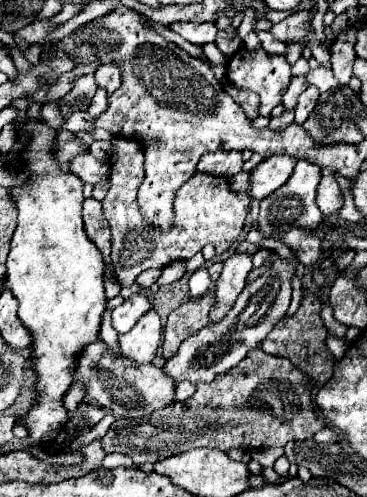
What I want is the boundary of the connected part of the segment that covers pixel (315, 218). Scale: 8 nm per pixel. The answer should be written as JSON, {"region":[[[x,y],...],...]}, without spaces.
{"region":[[[300,159],[294,167],[294,175],[290,177],[290,181],[286,185],[282,185],[276,193],[272,193],[260,201],[258,225],[260,225],[260,231],[264,237],[274,237],[274,235],[270,235],[270,227],[282,229],[282,227],[296,225],[296,227],[304,227],[304,229],[316,229],[316,225],[320,225],[322,211],[318,209],[318,205],[314,201],[316,187],[320,183],[320,173],[322,173],[322,167]]]}

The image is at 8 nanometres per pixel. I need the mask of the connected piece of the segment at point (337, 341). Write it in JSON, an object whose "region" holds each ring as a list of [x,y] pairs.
{"region":[[[330,334],[326,338],[326,346],[336,359],[342,358],[348,350],[348,345],[344,338],[337,338]]]}

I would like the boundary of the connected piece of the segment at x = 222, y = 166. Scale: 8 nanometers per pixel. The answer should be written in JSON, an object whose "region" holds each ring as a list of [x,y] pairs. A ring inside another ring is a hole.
{"region":[[[216,151],[208,153],[200,159],[198,171],[210,175],[236,175],[242,171],[244,159],[238,151]]]}

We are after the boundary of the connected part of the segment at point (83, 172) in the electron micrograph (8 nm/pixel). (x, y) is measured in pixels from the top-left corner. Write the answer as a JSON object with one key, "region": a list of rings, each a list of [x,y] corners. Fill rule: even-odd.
{"region":[[[88,153],[78,155],[70,165],[72,173],[76,173],[84,183],[92,183],[92,185],[106,181],[110,177],[110,169],[112,169],[110,163],[102,163]]]}

